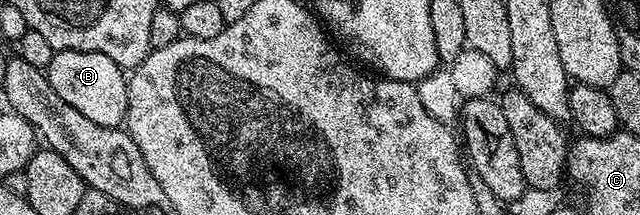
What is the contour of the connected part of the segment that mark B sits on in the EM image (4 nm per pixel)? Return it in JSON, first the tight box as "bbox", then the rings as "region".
{"bbox":[48,52,128,128],"region":[[[55,52],[48,79],[59,101],[84,114],[84,118],[92,118],[92,122],[109,128],[119,127],[125,121],[128,80],[112,58],[99,52]]]}

